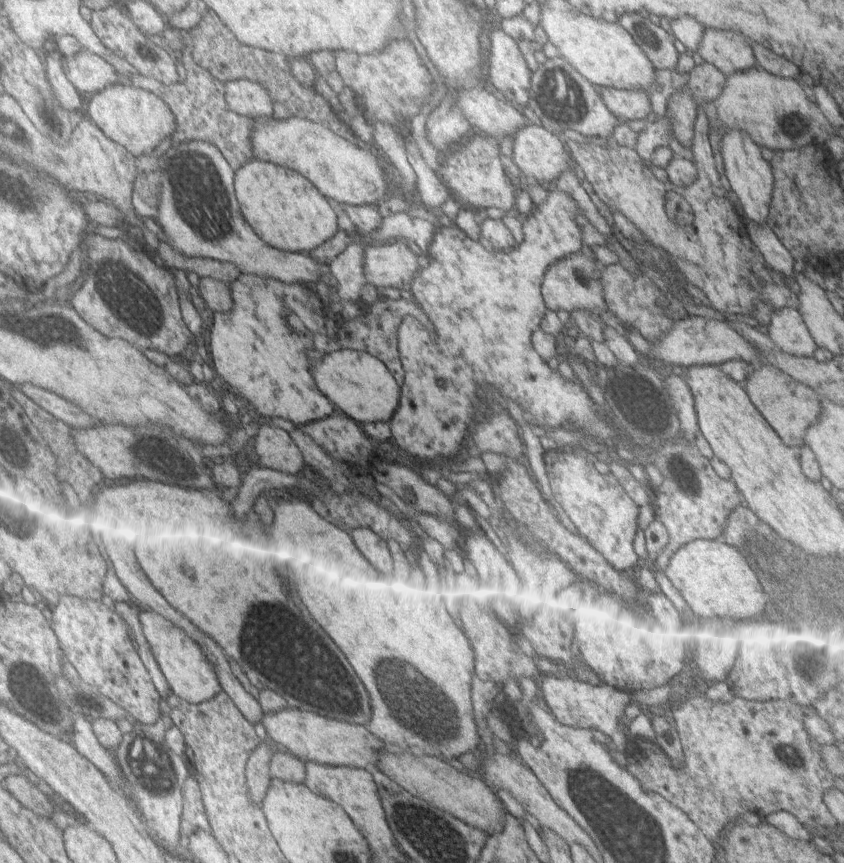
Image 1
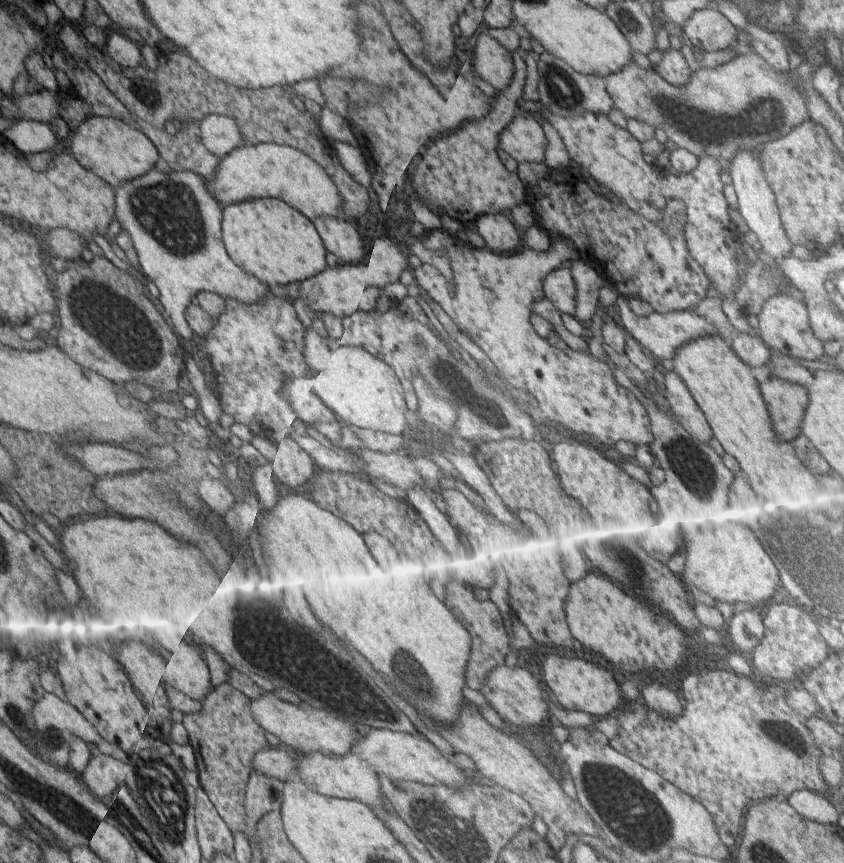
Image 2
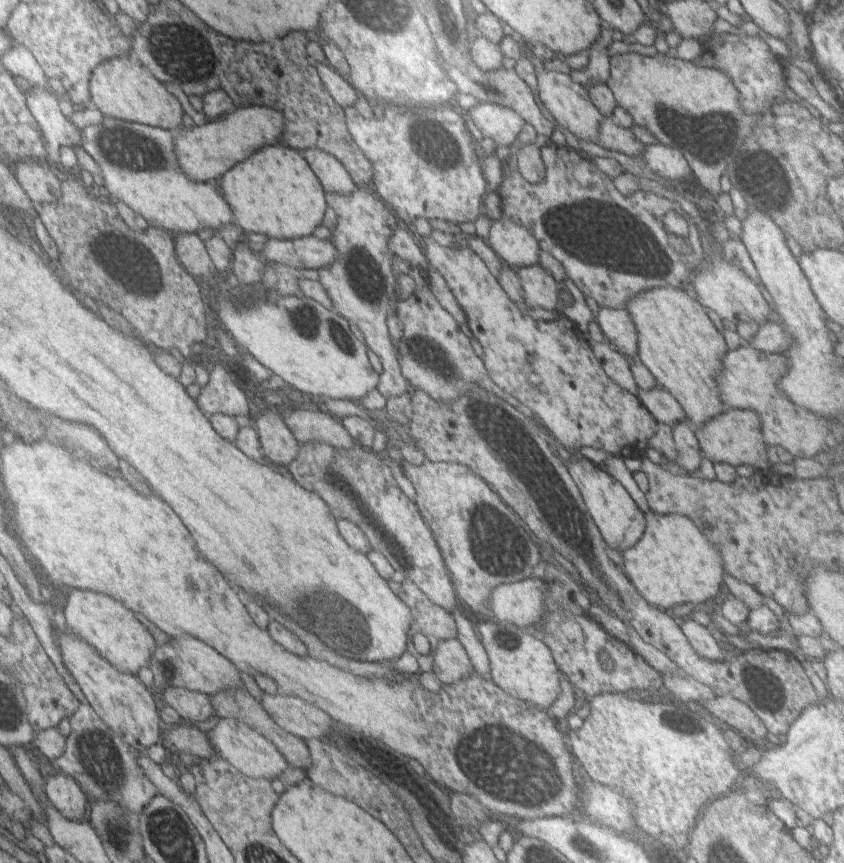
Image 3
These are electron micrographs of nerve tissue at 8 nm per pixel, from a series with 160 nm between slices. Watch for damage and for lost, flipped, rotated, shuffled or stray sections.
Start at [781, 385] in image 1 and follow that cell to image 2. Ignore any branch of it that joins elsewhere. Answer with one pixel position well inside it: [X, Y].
[786, 402]

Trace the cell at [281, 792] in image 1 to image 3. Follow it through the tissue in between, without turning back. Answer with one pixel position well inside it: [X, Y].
[354, 858]

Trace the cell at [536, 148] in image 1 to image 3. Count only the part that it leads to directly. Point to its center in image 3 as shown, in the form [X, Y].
[495, 122]

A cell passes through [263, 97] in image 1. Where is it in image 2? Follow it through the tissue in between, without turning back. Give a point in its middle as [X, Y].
[222, 135]

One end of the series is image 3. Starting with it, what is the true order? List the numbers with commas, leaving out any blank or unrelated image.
3, 2, 1

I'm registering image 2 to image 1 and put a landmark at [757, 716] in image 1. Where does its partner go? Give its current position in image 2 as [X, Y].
[773, 703]

